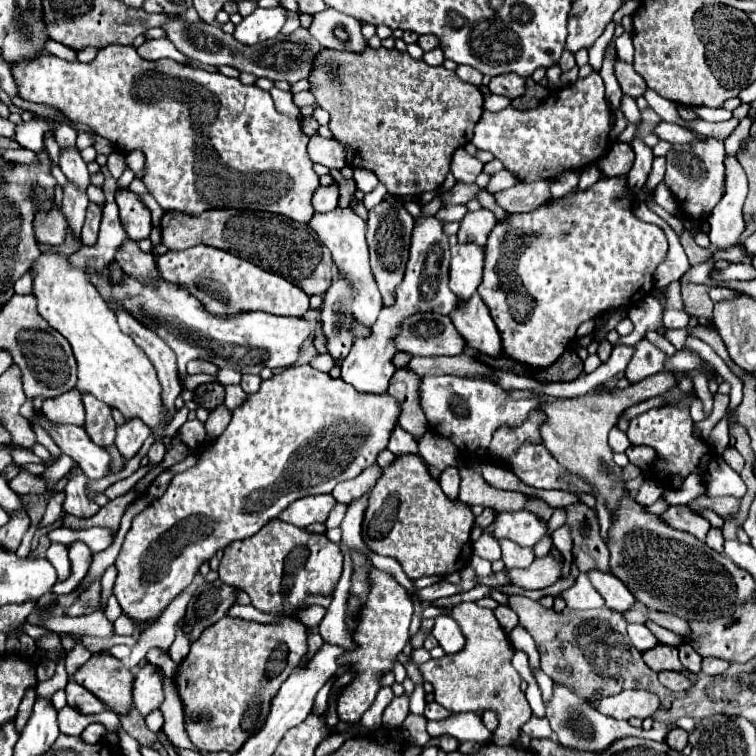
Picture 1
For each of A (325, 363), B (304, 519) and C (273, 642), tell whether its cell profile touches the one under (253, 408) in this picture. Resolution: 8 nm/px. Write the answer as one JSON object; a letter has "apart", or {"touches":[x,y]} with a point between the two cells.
{"A":{"touches":[318,369]},"B":{"touches":[300,498]},"C":{"touches":[253,535]}}

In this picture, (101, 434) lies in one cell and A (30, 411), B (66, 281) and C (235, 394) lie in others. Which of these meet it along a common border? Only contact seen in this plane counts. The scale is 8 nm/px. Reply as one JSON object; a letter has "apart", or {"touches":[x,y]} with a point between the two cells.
{"A":{"touches":[91,438]},"B":{"touches":[98,399]},"C":"apart"}

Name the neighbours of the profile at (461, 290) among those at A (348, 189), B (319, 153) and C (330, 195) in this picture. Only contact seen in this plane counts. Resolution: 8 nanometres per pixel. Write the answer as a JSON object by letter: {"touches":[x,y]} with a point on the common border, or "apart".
{"A":"apart","B":"apart","C":"apart"}

